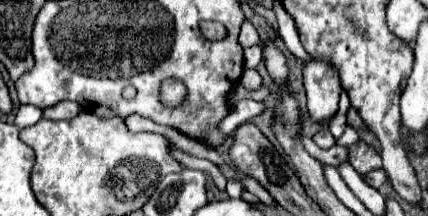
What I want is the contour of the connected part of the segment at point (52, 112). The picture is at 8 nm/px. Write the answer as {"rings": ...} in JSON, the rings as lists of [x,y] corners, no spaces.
{"rings":[[[63,100],[55,106],[49,106],[43,110],[43,116],[45,118],[51,118],[51,120],[61,120],[61,118],[73,118],[77,112],[81,110],[81,106],[77,102],[71,102],[71,100]]]}

